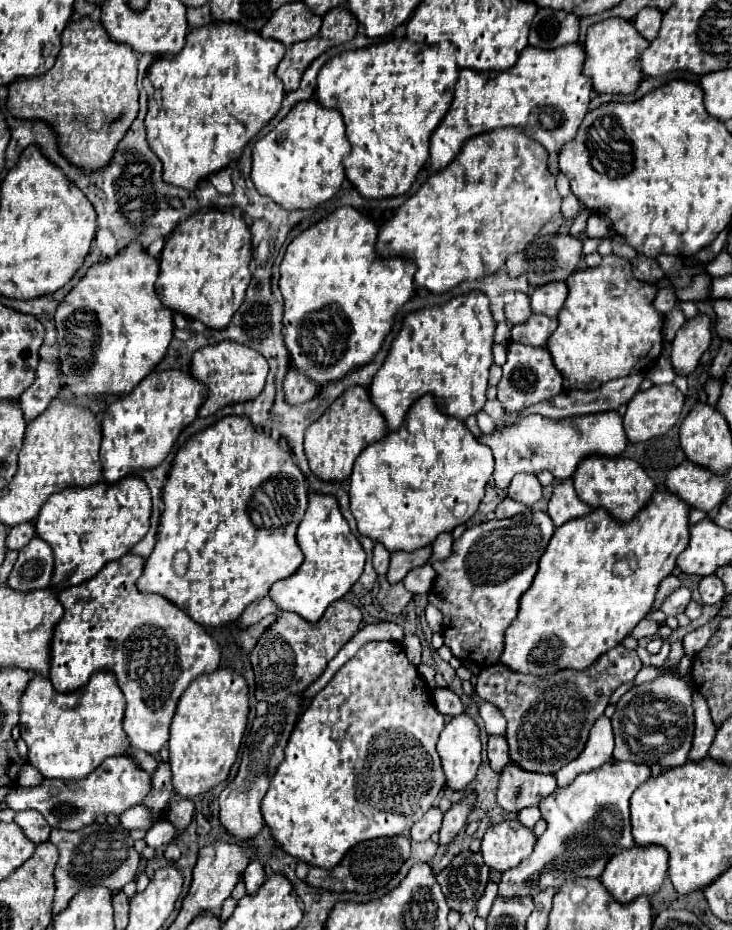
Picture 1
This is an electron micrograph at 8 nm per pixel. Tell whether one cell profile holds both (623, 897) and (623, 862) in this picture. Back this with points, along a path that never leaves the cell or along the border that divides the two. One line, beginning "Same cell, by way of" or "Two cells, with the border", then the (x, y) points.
Same cell, by way of (619, 896)

